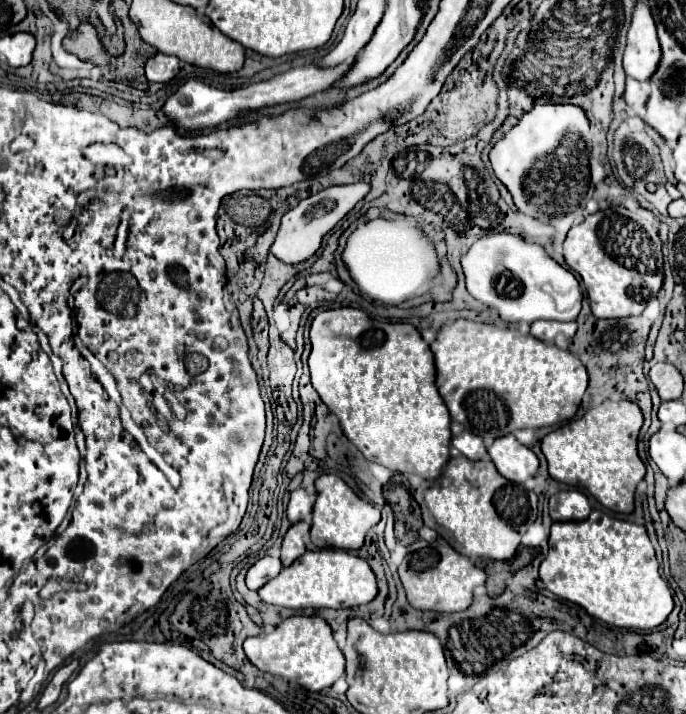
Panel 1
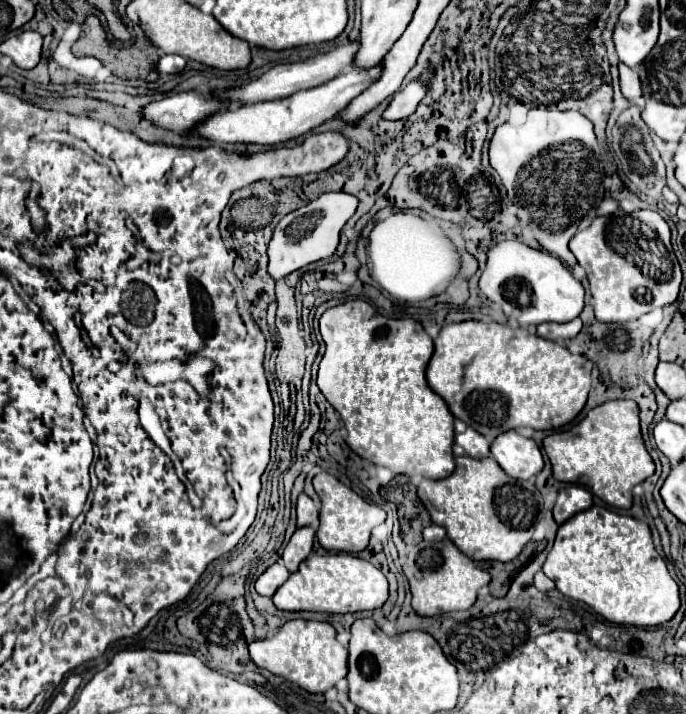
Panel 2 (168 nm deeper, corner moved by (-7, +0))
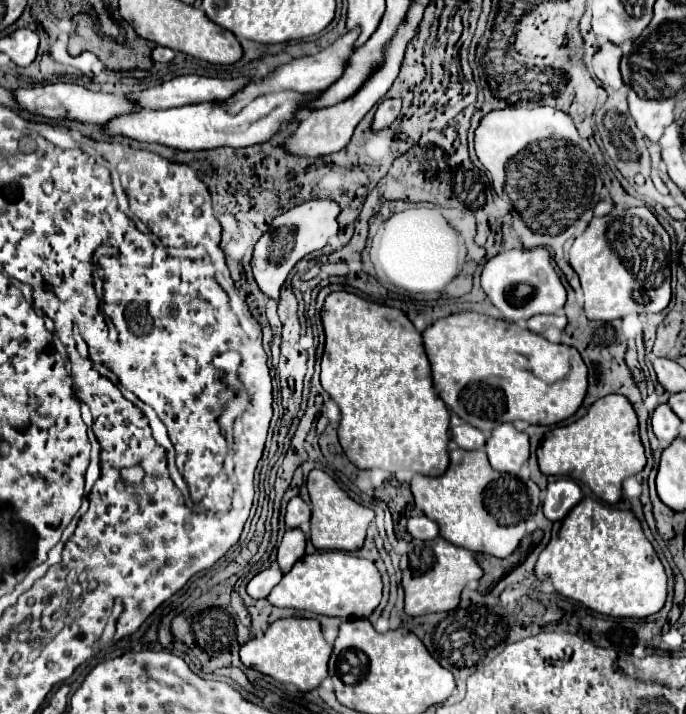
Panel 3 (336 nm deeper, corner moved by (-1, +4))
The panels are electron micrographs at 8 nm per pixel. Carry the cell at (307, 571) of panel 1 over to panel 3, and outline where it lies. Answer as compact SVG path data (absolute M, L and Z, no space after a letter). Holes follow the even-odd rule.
M336 550L306 554L294 564L288 574L284 574L282 582L276 584L268 594L268 602L272 606L310 610L315 614L340 618L368 618L372 610L380 604L380 598L382 580L376 566L366 558Z

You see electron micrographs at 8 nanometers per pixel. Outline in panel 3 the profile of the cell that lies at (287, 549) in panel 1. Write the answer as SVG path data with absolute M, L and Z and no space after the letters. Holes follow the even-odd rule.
M294 528L294 530L286 530L284 532L284 538L278 546L278 564L280 564L280 570L286 574L296 560L300 560L304 556L304 550L306 550L306 536L300 528Z

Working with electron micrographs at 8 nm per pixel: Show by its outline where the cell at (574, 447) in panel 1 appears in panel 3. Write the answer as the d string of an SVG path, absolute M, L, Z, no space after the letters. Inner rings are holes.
M614 394L596 400L580 420L550 430L536 454L542 474L550 472L548 476L566 476L586 482L590 490L608 504L616 504L620 500L624 478L638 474L646 466L636 412L628 398Z

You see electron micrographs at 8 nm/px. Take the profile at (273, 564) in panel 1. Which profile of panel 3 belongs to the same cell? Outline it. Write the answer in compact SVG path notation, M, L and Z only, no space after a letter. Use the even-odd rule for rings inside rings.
M278 566L260 570L250 582L248 582L248 594L252 598L266 598L270 594L270 590L280 582L282 578L282 570Z

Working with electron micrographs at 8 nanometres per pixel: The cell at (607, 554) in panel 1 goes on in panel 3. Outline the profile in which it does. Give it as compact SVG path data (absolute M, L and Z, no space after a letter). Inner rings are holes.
M584 498L558 524L550 544L536 562L536 576L552 580L556 592L582 602L606 616L646 618L660 612L668 596L668 578L656 550L630 510L608 508L594 498Z

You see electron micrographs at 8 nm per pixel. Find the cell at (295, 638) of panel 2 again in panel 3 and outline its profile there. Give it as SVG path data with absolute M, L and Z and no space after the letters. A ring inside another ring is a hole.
M312 618L276 620L268 628L268 634L264 634L262 638L252 638L240 648L240 660L244 662L244 666L268 674L278 682L294 684L302 692L318 688L320 682L328 676L330 654L332 646L324 640L318 620Z

